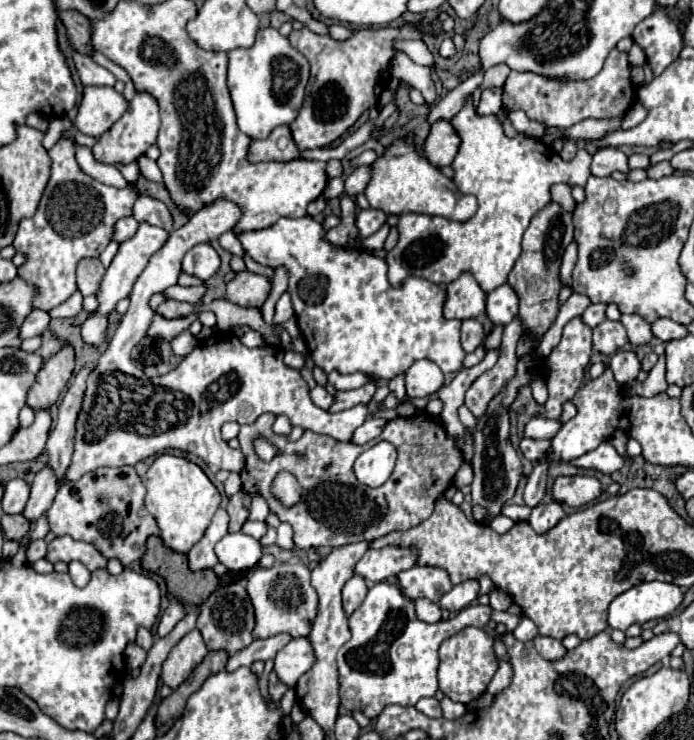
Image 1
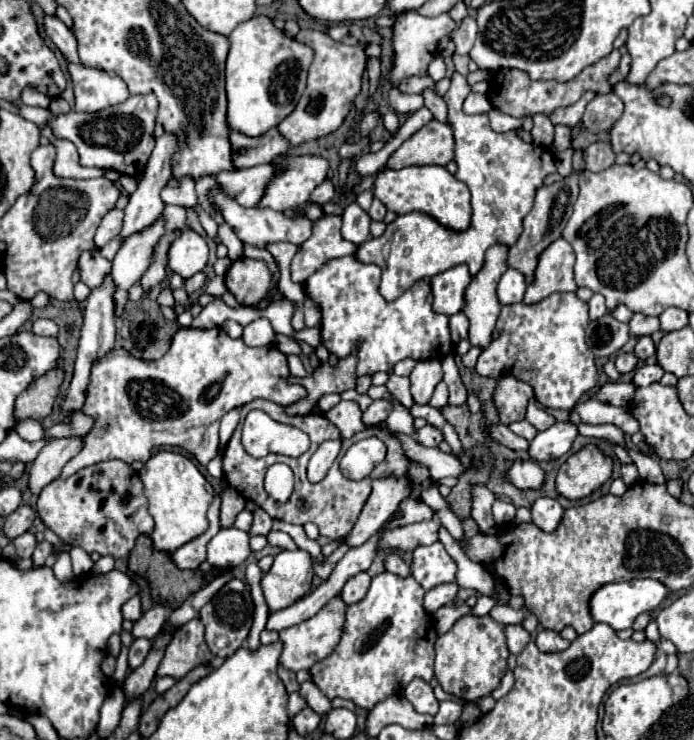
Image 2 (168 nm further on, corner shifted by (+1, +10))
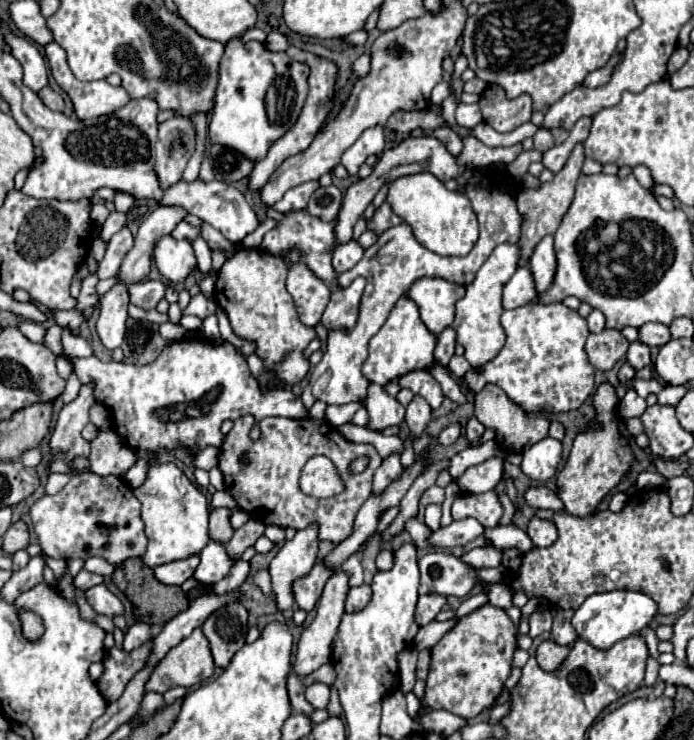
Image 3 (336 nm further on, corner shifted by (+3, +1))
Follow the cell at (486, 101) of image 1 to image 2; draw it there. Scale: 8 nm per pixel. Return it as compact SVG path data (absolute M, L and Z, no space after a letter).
M469 93L469 97L463 103L463 111L465 113L489 113L491 103L487 101L485 95L479 93Z

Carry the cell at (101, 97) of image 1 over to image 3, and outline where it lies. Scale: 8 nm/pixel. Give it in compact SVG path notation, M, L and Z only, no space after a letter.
M51 42L45 46L45 54L49 58L51 74L57 84L69 94L77 118L97 118L103 114L111 114L129 102L129 94L121 86L111 86L107 80L97 82L81 82L73 76L67 64L65 50Z

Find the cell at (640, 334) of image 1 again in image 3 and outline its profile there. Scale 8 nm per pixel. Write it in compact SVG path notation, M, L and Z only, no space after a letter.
M649 322L649 324L643 324L639 328L639 340L647 346L663 346L671 340L671 334L669 334L669 328L665 324Z

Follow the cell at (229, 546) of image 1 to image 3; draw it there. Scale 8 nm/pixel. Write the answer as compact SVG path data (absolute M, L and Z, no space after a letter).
M209 540L209 544L201 550L201 564L197 566L193 578L199 580L201 584L215 584L219 580L223 580L231 566L235 564L235 560L229 556L225 544Z

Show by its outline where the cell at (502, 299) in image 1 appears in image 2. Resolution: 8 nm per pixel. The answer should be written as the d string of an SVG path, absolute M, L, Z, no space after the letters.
M507 269L499 281L497 297L499 297L501 305L521 303L525 289L527 289L527 281L525 281L523 273L519 273L517 269Z

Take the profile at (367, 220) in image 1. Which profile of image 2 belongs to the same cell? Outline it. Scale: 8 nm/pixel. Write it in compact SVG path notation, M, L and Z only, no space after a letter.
M349 203L343 209L343 227L341 227L341 235L345 241L351 241L355 245L361 245L369 239L369 215L357 205L357 203Z

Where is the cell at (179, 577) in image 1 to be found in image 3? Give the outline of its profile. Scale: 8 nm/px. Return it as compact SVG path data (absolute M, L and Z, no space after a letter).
M129 558L121 566L117 566L115 572L113 572L113 582L133 602L133 608L135 608L133 612L135 612L137 620L143 620L143 622L149 622L149 624L165 624L173 616L177 616L179 612L183 612L183 610L189 608L187 594L181 590L181 586L161 584L153 576L153 568L145 566L141 558Z

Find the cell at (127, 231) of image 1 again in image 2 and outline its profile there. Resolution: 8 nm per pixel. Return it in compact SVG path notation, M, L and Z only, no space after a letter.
M111 209L111 211L103 217L103 221L101 221L101 225L99 225L97 233L95 233L95 245L97 245L97 249L101 249L101 247L103 247L105 243L109 243L115 235L119 235L121 223L123 223L123 211L121 211L121 209Z

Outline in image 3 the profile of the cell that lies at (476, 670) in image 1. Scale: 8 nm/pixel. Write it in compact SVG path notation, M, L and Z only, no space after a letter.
M491 604L459 618L457 626L431 648L431 668L423 698L423 712L449 710L465 720L491 708L511 674L511 660L517 648L515 624L505 610Z

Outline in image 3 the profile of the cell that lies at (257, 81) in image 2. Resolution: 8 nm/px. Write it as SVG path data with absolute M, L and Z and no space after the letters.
M229 40L219 66L219 86L209 124L211 142L233 146L255 162L261 160L269 146L297 122L307 96L307 78L309 66L289 58L285 52L271 52L255 40Z

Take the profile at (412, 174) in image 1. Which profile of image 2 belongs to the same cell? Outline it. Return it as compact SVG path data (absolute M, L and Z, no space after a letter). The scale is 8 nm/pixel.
M441 165L405 167L399 171L387 169L379 173L373 187L373 195L381 199L381 203L397 215L421 211L451 231L465 231L471 225L471 193L465 183L457 181Z

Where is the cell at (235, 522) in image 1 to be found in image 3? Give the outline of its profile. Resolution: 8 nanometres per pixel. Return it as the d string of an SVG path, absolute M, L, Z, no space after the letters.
M215 508L211 510L211 518L209 518L209 536L215 542L227 544L233 536L233 528L229 524L231 518L231 510L229 508Z

